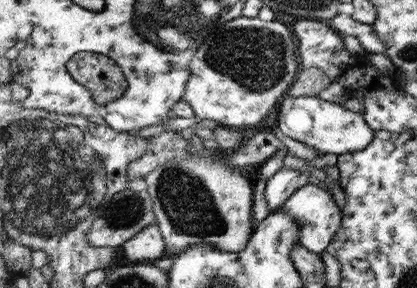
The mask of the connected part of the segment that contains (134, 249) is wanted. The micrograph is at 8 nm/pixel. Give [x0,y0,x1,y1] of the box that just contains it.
[122,223,168,262]

